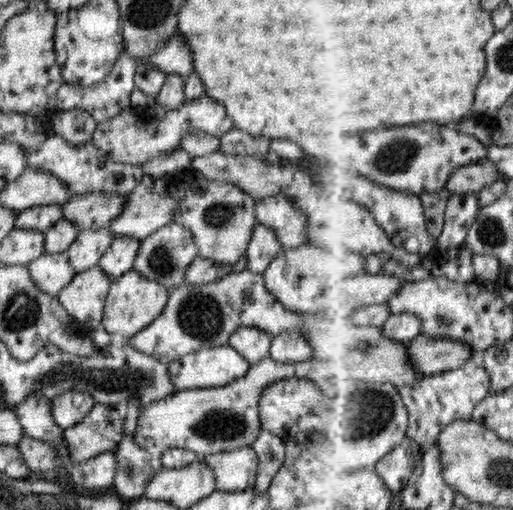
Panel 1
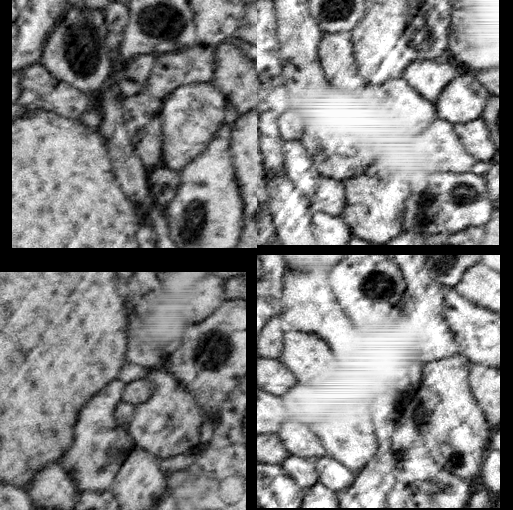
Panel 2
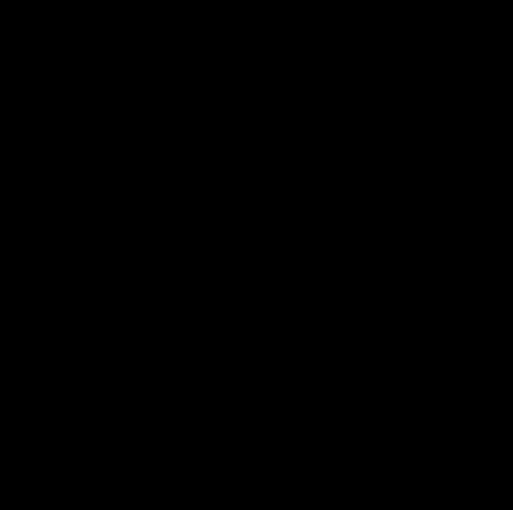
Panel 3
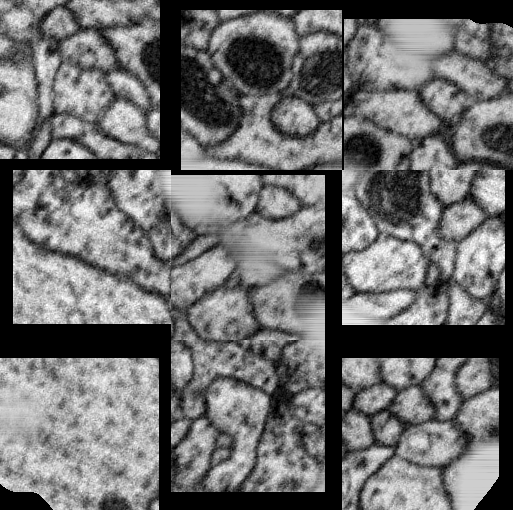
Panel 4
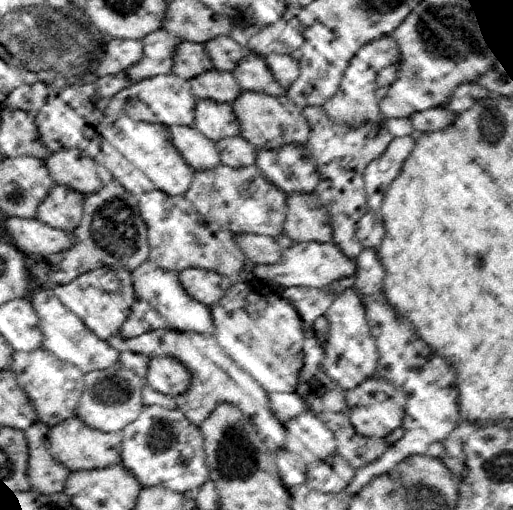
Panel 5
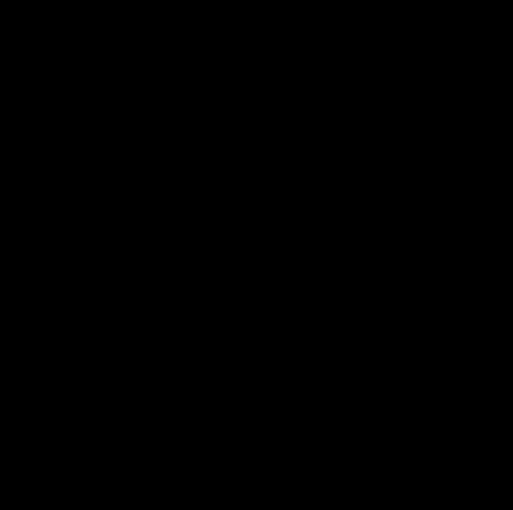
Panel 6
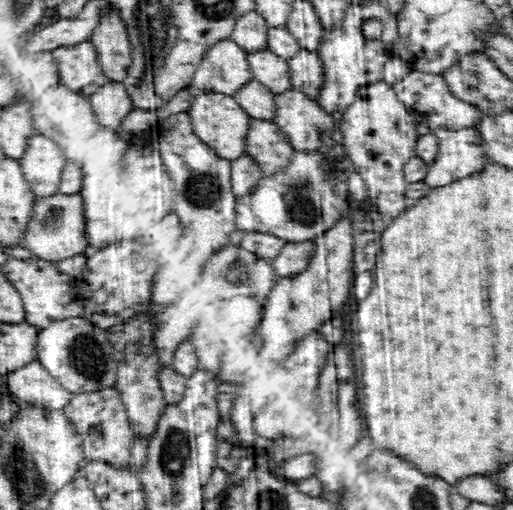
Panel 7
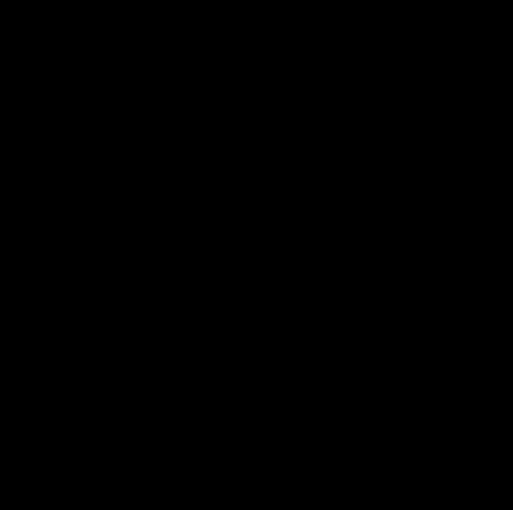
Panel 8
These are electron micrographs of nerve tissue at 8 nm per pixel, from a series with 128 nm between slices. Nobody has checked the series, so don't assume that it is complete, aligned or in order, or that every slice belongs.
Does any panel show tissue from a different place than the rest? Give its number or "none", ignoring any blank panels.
none

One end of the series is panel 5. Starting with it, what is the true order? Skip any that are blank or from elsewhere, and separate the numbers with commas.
5, 4, 1, 7, 2

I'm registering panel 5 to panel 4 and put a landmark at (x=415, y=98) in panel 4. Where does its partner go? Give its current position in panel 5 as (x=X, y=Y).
(x=33, y=329)

